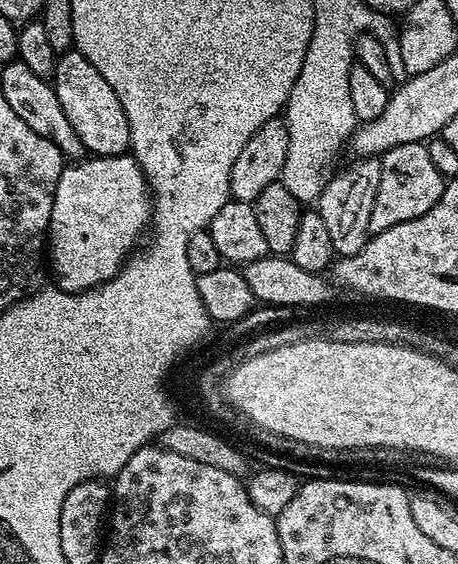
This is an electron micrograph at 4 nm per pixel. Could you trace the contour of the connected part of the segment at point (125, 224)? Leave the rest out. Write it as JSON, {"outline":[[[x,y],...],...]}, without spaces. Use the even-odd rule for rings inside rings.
{"outline":[[[133,155],[125,156],[96,156],[79,159],[77,162],[70,162],[63,167],[60,174],[60,182],[56,182],[56,194],[52,198],[52,214],[50,215],[50,230],[48,233],[48,268],[54,271],[53,283],[57,287],[63,288],[66,292],[86,292],[89,288],[97,288],[100,284],[105,284],[126,263],[128,257],[135,251],[134,243],[142,236],[142,231],[151,223],[150,220],[150,188],[148,177],[142,171],[141,164],[134,159]]]}

